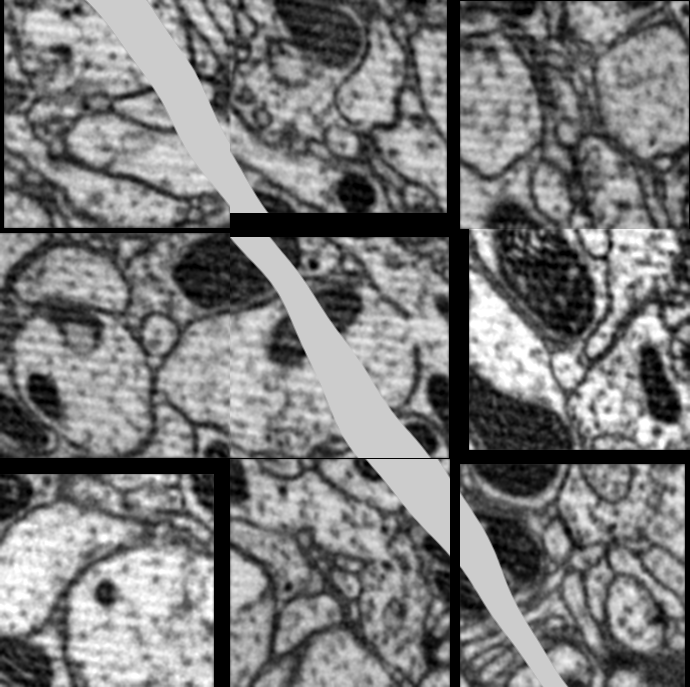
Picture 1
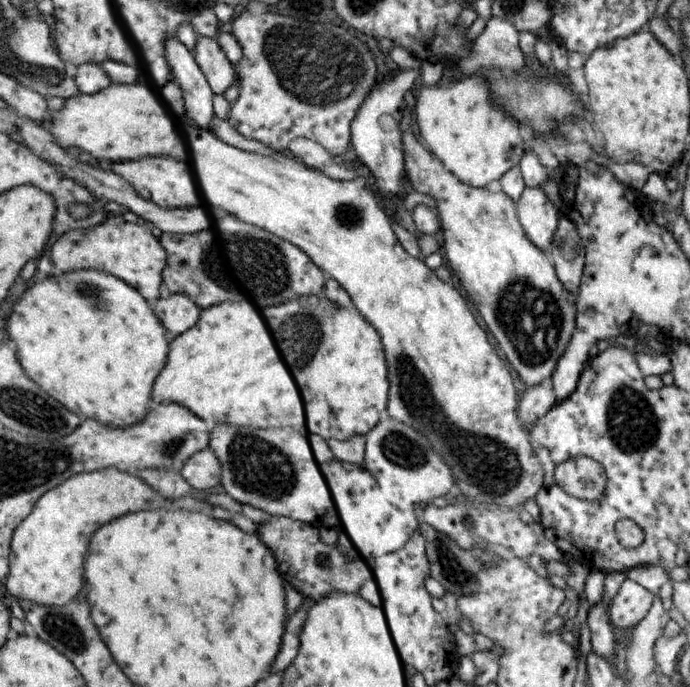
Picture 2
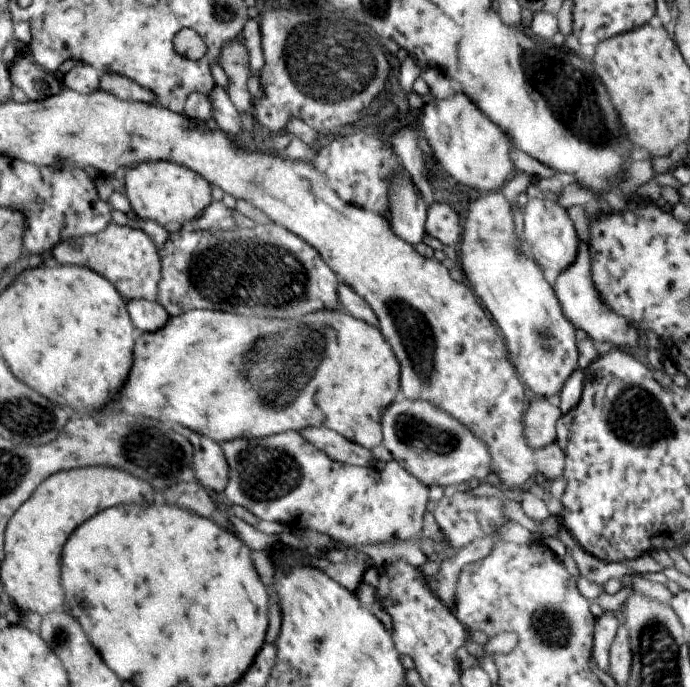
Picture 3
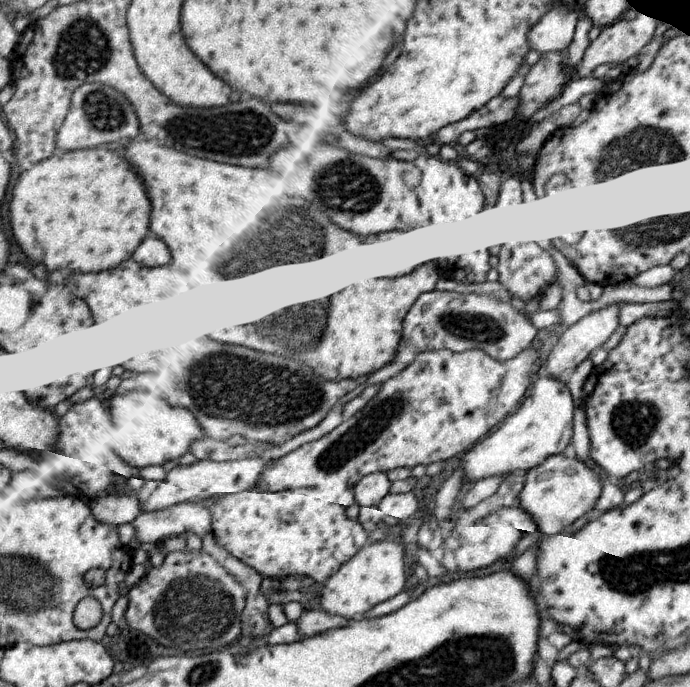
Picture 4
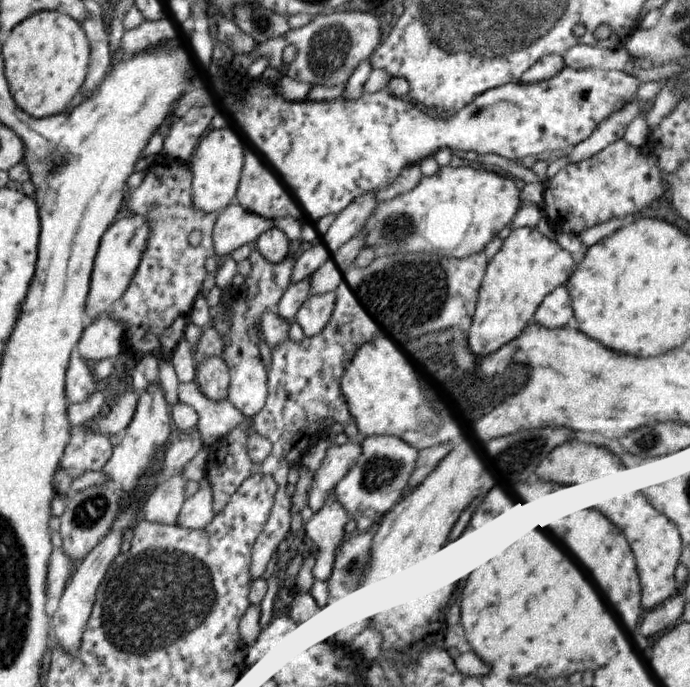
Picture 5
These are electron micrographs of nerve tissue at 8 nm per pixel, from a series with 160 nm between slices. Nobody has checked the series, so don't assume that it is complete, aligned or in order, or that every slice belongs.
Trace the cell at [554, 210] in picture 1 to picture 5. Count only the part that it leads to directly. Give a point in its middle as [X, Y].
[119, 248]

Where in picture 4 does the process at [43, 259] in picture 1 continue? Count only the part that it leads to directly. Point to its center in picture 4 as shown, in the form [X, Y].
[133, 295]

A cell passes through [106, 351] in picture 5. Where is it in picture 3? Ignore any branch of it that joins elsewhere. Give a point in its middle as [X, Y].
[575, 287]

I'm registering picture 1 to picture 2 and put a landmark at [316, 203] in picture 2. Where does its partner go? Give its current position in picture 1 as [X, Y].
[322, 177]

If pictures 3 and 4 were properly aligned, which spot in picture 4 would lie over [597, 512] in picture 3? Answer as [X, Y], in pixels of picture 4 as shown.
[652, 324]

